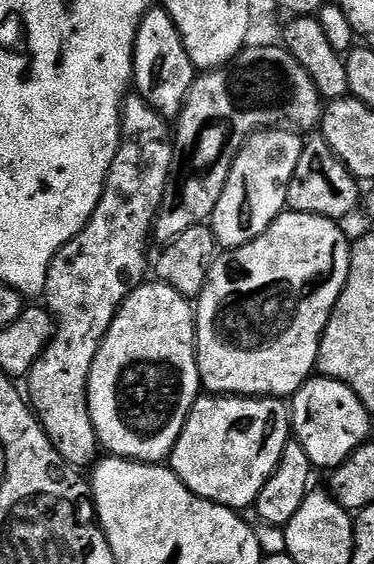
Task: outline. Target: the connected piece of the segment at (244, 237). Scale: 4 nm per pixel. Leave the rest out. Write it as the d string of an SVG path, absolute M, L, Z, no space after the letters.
M257 132L245 142L240 155L230 168L230 176L226 180L226 188L222 188L222 196L218 196L218 204L210 219L212 234L217 243L225 251L237 250L254 241L279 214L285 213L288 205L288 185L294 176L294 168L298 168L298 160L304 151L305 139L287 132Z

